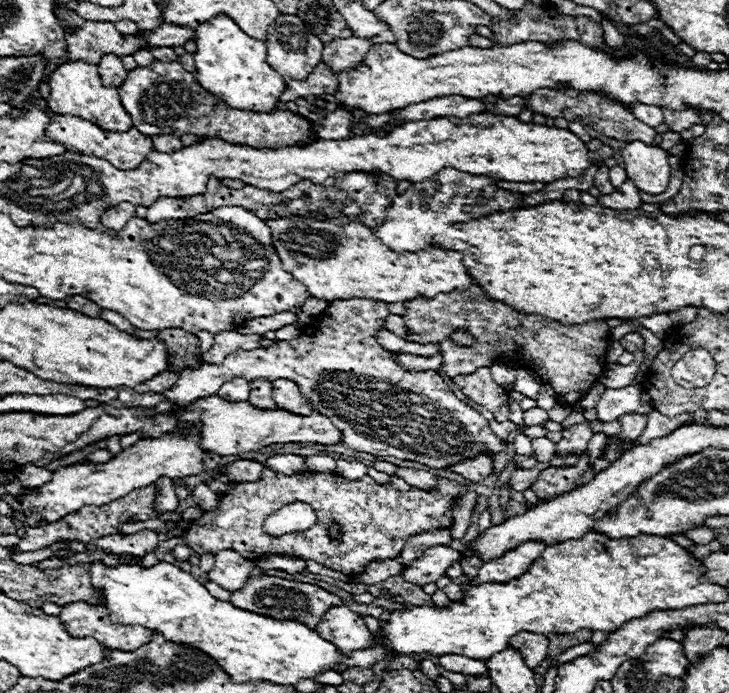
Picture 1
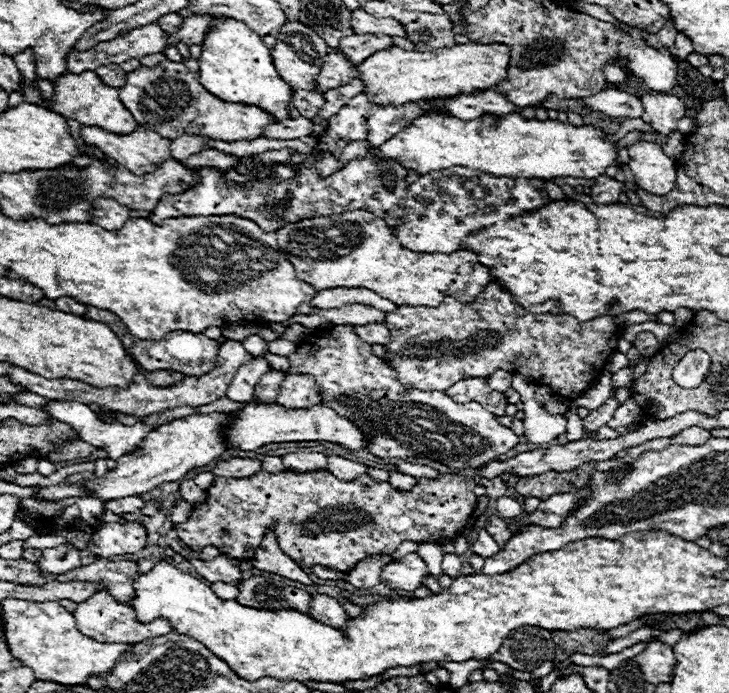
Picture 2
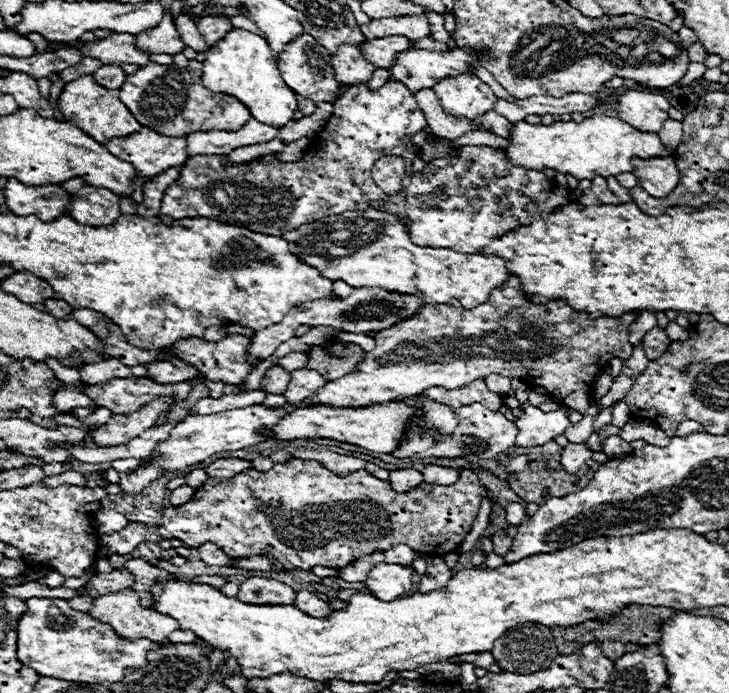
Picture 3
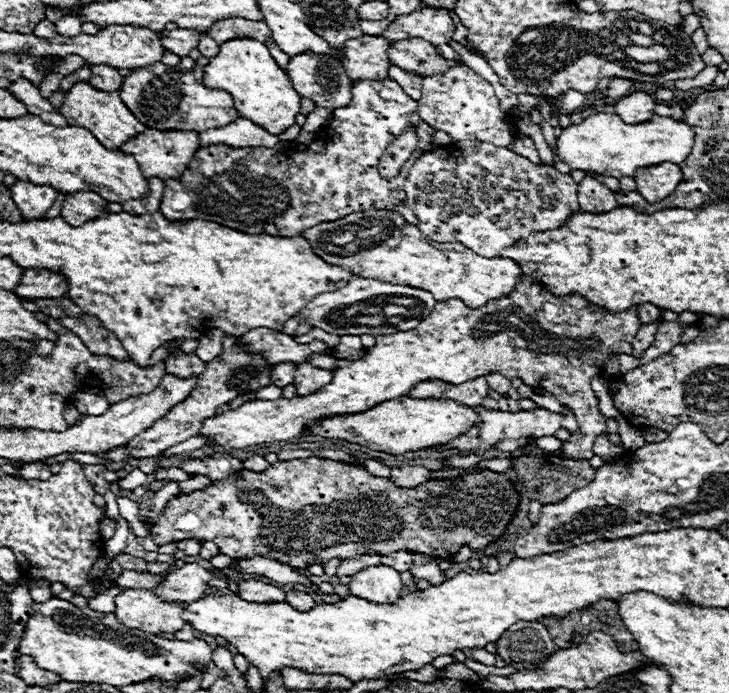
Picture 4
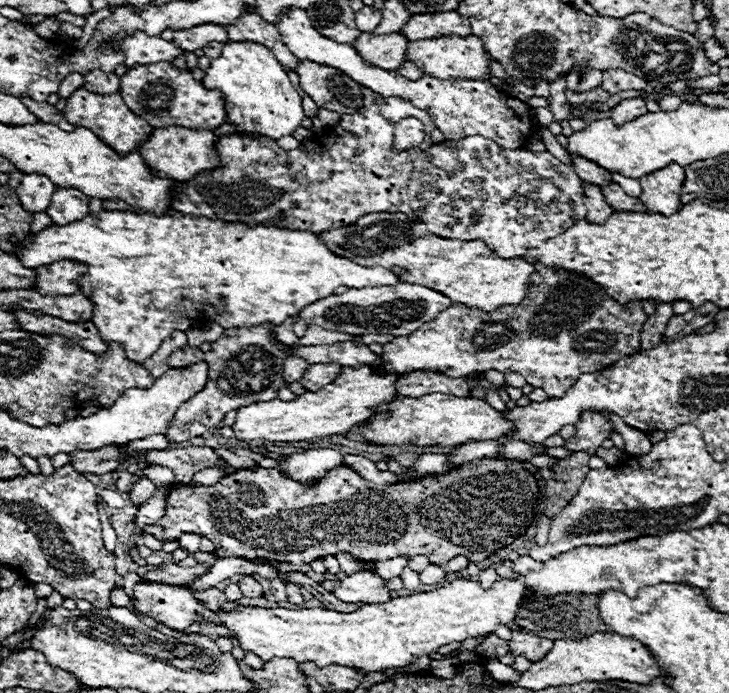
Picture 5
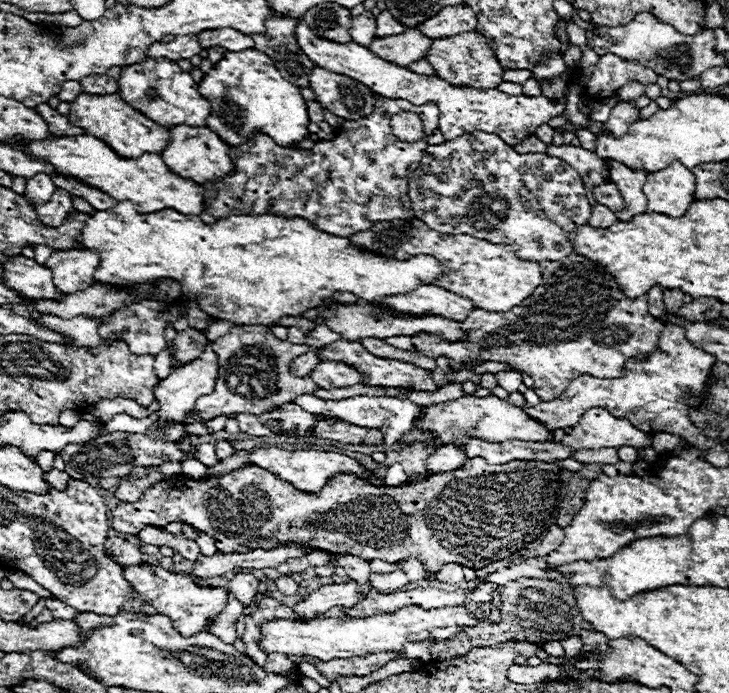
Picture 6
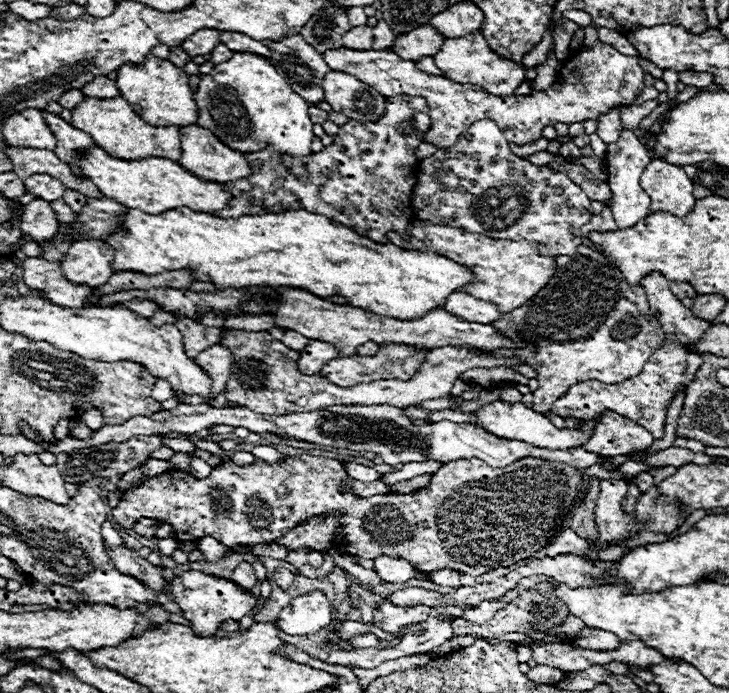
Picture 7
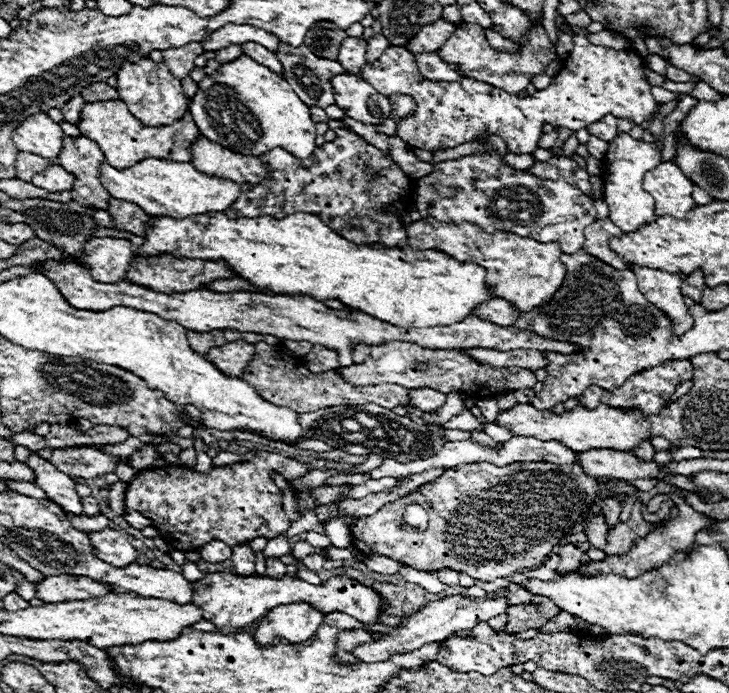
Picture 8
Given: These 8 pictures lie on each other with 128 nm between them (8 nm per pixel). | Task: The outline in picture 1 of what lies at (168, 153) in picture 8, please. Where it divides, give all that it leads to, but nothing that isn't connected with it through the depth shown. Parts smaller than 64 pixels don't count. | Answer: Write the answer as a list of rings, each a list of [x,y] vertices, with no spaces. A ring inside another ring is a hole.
[[[82,60],[60,64],[50,74],[48,84],[50,84],[48,108],[54,114],[78,116],[82,120],[90,120],[90,122],[98,124],[100,128],[106,128],[106,130],[112,130],[112,132],[126,132],[128,128],[132,128],[132,118],[130,118],[130,114],[124,110],[124,106],[120,102],[118,88],[102,86],[102,80],[100,80],[100,76],[96,72],[96,66],[86,64]]]

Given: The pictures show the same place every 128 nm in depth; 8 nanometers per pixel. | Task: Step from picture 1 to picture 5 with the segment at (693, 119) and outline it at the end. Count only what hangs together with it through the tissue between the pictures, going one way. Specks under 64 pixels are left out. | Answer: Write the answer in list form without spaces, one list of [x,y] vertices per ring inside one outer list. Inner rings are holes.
[[[626,98],[626,100],[622,100],[620,104],[616,104],[612,108],[612,116],[610,118],[616,124],[624,124],[624,122],[630,122],[630,120],[646,114],[646,112],[648,110],[646,110],[646,100],[644,98]]]

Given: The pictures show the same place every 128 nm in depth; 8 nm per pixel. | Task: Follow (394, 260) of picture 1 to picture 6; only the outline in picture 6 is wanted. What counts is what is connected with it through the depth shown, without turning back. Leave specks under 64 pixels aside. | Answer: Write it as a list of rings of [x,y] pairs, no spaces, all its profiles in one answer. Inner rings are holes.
[[[384,220],[374,224],[374,228],[366,232],[358,232],[348,238],[358,248],[366,248],[368,252],[378,252],[380,256],[394,258],[410,258],[418,254],[430,254],[442,264],[442,278],[434,280],[434,286],[454,292],[456,296],[466,296],[474,300],[476,308],[486,312],[508,312],[524,298],[528,298],[536,286],[542,284],[542,270],[538,262],[520,260],[514,256],[514,246],[508,244],[492,244],[474,236],[448,236],[430,230],[422,220]]]

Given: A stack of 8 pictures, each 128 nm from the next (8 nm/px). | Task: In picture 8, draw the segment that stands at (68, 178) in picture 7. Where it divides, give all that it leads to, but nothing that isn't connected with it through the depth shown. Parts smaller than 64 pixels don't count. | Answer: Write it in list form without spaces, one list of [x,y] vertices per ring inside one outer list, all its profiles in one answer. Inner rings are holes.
[[[18,152],[18,158],[16,158],[16,176],[20,180],[28,182],[38,172],[44,172],[50,164],[54,164],[54,160],[46,160],[42,156],[34,156],[32,152]]]

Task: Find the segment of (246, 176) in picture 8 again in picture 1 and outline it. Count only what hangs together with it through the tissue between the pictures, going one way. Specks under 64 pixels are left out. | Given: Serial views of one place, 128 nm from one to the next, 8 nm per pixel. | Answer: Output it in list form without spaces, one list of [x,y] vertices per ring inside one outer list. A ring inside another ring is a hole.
[[[52,114],[50,124],[46,126],[46,136],[50,136],[50,140],[58,140],[58,144],[66,144],[68,150],[74,150],[86,156],[106,158],[110,160],[110,164],[122,170],[138,168],[138,164],[150,154],[150,150],[154,150],[150,136],[140,134],[136,128],[130,128],[128,132],[110,132],[110,130],[98,128],[96,124],[88,120],[82,120],[76,116],[62,116],[62,114]]]

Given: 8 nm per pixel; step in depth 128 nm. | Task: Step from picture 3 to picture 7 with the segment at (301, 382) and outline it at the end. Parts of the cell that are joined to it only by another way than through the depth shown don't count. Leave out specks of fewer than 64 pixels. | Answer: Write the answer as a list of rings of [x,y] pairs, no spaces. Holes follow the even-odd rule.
[[[384,344],[380,346],[380,352],[376,356],[352,356],[352,357],[337,357],[322,370],[320,374],[326,376],[332,384],[348,388],[348,386],[356,386],[356,384],[364,384],[364,382],[374,382],[374,380],[388,380],[388,378],[400,378],[400,380],[408,380],[416,374],[416,370],[420,368],[420,364],[424,362],[426,352],[416,352],[406,344]]]

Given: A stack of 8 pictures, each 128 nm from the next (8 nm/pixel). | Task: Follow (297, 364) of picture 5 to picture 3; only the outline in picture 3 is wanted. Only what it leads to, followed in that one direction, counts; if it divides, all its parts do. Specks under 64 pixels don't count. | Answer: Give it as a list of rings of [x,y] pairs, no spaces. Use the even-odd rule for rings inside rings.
[[[272,366],[266,370],[264,378],[260,380],[260,388],[266,394],[284,394],[286,386],[290,382],[290,374],[286,370],[282,370],[280,366]]]

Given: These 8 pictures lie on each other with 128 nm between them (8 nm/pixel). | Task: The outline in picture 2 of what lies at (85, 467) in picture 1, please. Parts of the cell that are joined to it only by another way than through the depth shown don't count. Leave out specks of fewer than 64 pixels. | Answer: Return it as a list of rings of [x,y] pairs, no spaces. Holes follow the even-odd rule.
[[[194,414],[186,418],[172,420],[170,424],[164,424],[162,428],[156,428],[146,436],[146,440],[140,442],[138,452],[124,454],[118,460],[118,468],[108,470],[104,476],[96,476],[92,480],[80,480],[74,482],[76,486],[84,486],[94,498],[106,500],[118,500],[134,494],[144,494],[160,486],[162,482],[174,482],[182,480],[184,474],[192,468],[202,468],[214,462],[228,446],[224,444],[224,436],[220,434],[220,426],[226,424],[228,416],[224,414]]]

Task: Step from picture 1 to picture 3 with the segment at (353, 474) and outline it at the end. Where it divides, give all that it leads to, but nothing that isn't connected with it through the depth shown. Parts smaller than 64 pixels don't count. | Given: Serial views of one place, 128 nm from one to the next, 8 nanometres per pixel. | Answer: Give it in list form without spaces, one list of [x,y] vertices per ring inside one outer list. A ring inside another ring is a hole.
[[[296,450],[292,454],[296,458],[302,458],[302,460],[316,460],[324,468],[328,468],[330,472],[334,472],[338,476],[350,476],[352,472],[358,472],[358,470],[366,468],[366,462],[362,462],[360,458],[340,456],[340,454],[328,452],[328,450]]]

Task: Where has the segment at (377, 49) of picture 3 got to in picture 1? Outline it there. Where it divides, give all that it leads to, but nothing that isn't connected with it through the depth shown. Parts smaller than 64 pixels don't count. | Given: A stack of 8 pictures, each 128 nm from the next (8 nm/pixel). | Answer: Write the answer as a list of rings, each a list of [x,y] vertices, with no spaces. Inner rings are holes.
[[[336,38],[330,44],[324,44],[322,48],[322,62],[332,70],[332,72],[342,72],[348,68],[354,68],[362,56],[368,54],[372,42],[368,38]]]

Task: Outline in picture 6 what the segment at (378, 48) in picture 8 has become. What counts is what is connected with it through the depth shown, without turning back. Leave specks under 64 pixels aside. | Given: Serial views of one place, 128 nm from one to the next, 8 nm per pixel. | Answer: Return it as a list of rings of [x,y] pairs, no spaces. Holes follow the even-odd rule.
[[[382,10],[382,14],[376,18],[376,36],[388,36],[388,34],[400,34],[404,28],[390,16],[390,12]]]

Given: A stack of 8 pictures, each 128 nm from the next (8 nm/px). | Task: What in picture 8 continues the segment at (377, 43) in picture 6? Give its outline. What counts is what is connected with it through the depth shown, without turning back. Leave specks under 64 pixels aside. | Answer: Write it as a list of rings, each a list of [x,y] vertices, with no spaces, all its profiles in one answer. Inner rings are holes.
[[[436,20],[434,24],[428,24],[426,28],[422,28],[422,32],[418,32],[418,36],[414,36],[414,40],[410,40],[410,44],[406,44],[408,52],[436,52],[438,48],[444,46],[444,42],[454,34],[454,24],[448,20]]]

